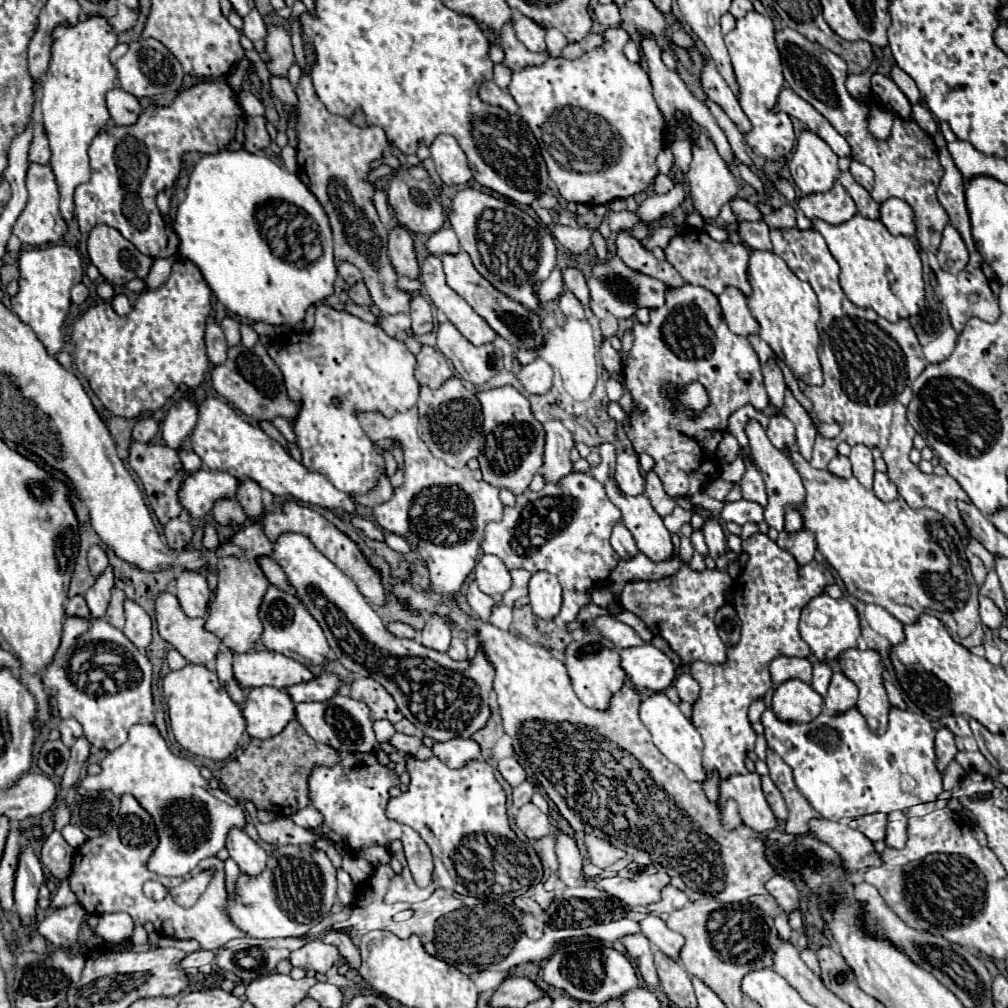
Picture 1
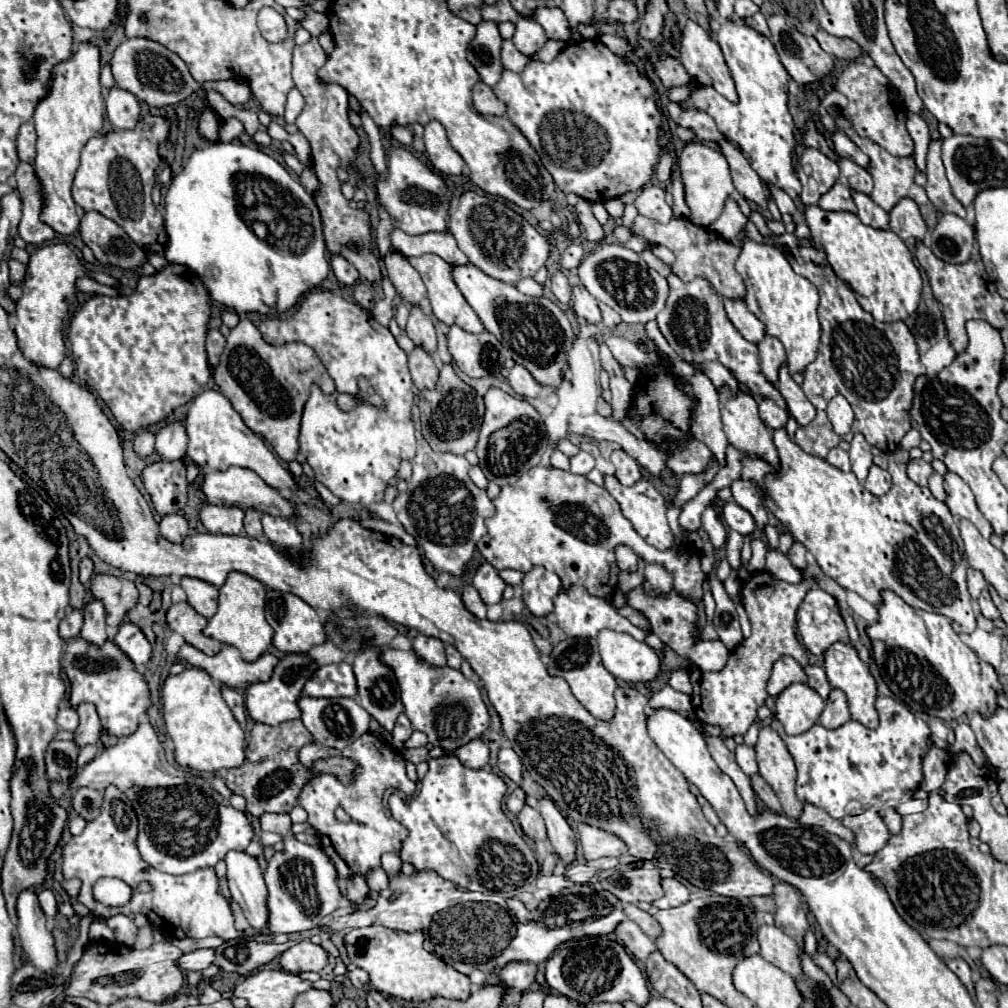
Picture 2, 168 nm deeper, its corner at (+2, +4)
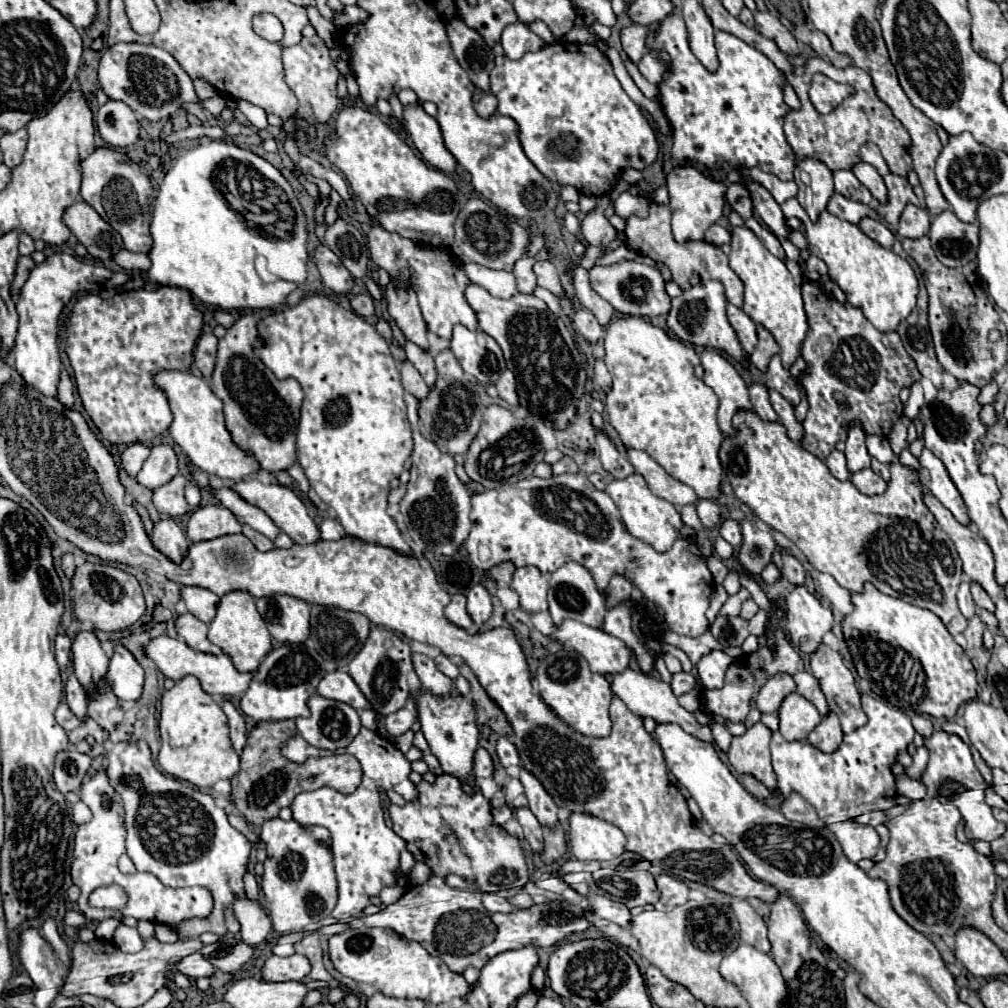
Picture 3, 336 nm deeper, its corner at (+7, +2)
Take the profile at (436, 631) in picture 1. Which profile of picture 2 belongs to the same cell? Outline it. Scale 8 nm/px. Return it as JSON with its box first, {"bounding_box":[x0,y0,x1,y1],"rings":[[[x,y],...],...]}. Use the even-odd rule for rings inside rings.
{"bounding_box":[412,635,446,667],"rings":[[[416,635],[416,639],[412,641],[412,647],[414,647],[416,655],[422,657],[424,661],[428,661],[430,665],[436,665],[436,667],[446,665],[444,643],[440,643],[440,639],[432,639],[432,637],[426,637],[426,635]]]}

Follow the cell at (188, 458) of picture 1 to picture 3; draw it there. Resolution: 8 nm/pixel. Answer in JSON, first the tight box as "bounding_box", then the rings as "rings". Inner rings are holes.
{"bounding_box":[185,481,201,509],"rings":[[[189,481],[189,485],[185,487],[185,497],[187,497],[187,503],[193,507],[193,509],[197,509],[199,505],[201,505],[201,491]]]}

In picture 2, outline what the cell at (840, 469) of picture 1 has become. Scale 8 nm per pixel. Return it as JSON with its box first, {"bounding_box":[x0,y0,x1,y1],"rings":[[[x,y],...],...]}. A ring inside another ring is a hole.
{"bounding_box":[826,447,850,471],"rings":[[[834,447],[834,449],[828,453],[826,461],[828,461],[830,465],[842,469],[842,471],[850,471],[850,459],[848,459],[848,453],[846,453],[844,449],[840,449],[840,447]]]}

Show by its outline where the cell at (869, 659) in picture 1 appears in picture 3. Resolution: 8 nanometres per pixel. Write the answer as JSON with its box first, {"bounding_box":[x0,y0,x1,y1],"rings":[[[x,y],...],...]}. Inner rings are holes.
{"bounding_box":[811,645,867,733],"rings":[[[819,645],[819,649],[811,655],[811,673],[815,675],[815,679],[819,681],[821,685],[821,691],[823,695],[827,697],[827,703],[829,703],[829,709],[839,717],[841,721],[841,727],[843,727],[843,733],[851,733],[859,727],[863,727],[867,723],[867,715],[863,713],[861,709],[861,695],[857,691],[857,685],[855,685],[855,677],[853,673],[849,671],[849,667],[843,663],[843,657],[833,651],[831,647],[827,645]]]}

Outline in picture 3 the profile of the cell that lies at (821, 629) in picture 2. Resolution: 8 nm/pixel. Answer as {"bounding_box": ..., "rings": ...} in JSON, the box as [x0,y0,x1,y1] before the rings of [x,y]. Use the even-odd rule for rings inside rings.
{"bounding_box":[785,587,831,653],"rings":[[[795,587],[785,597],[785,629],[799,651],[813,653],[821,645],[821,637],[831,631],[831,625],[831,609],[805,587]]]}

